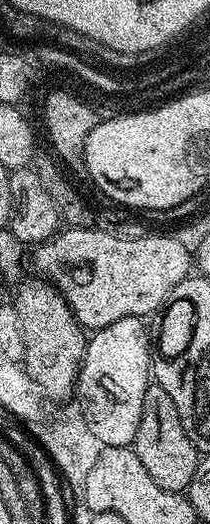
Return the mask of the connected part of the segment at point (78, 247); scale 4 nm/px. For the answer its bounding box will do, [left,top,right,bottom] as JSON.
[31,227,191,332]

